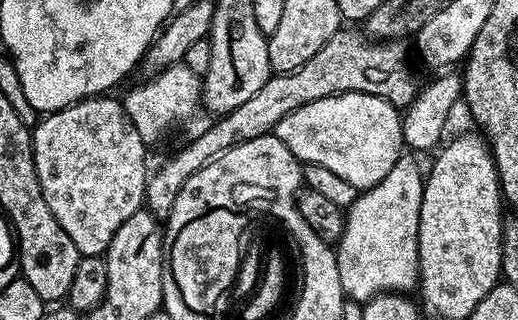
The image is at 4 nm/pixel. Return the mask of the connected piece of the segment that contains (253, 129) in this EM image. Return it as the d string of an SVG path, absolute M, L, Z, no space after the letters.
M342 28L302 68L289 74L272 74L246 100L246 104L238 104L229 114L221 114L215 119L213 126L208 126L193 142L188 142L169 162L153 169L148 175L144 187L144 201L147 209L157 216L166 216L172 210L178 192L182 192L182 184L194 176L213 158L219 158L230 148L242 144L246 140L254 140L263 134L273 133L275 125L284 116L312 101L322 100L342 93L372 93L385 98L397 108L407 108L417 96L418 85L412 70L408 67L408 50L400 40L373 40L363 33Z

